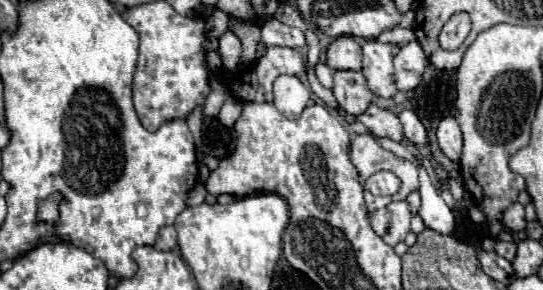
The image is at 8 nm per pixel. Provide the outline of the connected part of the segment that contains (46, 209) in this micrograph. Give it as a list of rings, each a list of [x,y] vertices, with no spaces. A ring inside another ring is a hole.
[[[52,192],[52,196],[42,200],[38,204],[38,222],[46,222],[46,224],[56,226],[62,202],[64,202],[64,194],[62,192]]]

